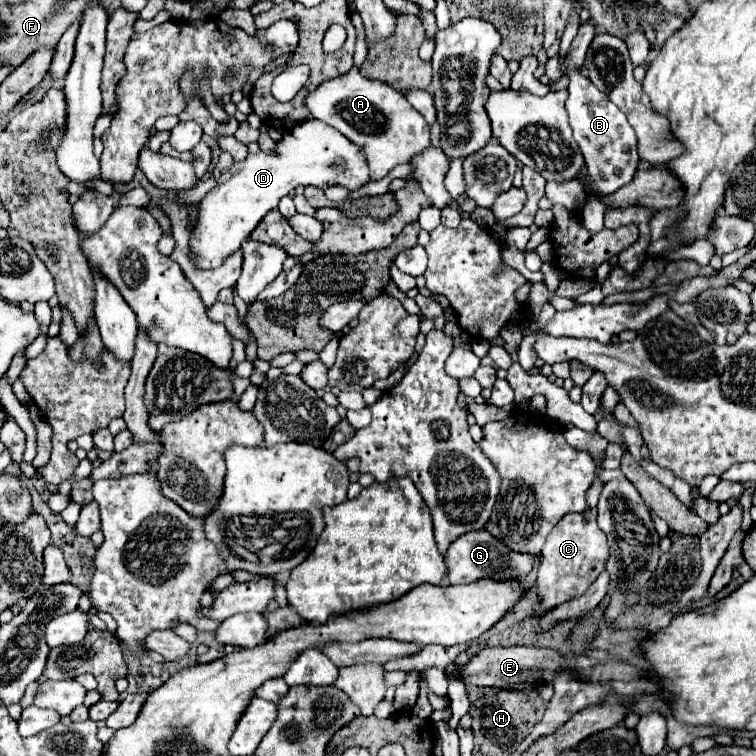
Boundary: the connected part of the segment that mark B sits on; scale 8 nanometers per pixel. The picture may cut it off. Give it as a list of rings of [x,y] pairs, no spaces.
[[[569,69],[569,99],[567,99],[567,111],[569,111],[569,123],[573,127],[573,137],[581,147],[581,153],[585,157],[585,185],[589,195],[611,195],[619,187],[627,185],[639,163],[637,155],[637,139],[635,131],[627,121],[627,115],[611,103],[611,99],[601,93],[583,73],[581,69]]]

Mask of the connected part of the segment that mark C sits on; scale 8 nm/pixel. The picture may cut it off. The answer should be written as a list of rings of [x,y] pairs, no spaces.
[[[585,509],[581,513],[565,515],[557,527],[549,533],[547,543],[541,551],[541,565],[537,577],[537,605],[533,607],[533,615],[541,615],[561,605],[563,601],[575,599],[587,591],[587,587],[599,577],[605,567],[609,555],[607,537],[597,527],[597,511]]]

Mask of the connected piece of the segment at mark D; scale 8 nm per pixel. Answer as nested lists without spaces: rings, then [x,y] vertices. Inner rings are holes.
[[[307,119],[305,123],[299,123],[299,127],[293,127],[293,131],[285,133],[281,141],[277,141],[275,151],[257,151],[247,155],[245,161],[233,163],[231,167],[221,171],[221,177],[217,179],[217,185],[205,195],[199,207],[199,215],[195,219],[195,229],[191,231],[189,247],[193,253],[193,261],[203,269],[203,267],[219,267],[227,255],[237,251],[251,235],[251,231],[257,227],[257,223],[273,209],[277,209],[279,199],[289,195],[297,185],[313,185],[319,189],[327,189],[333,185],[341,185],[349,191],[357,191],[363,185],[371,181],[371,175],[367,171],[367,159],[363,159],[363,153],[345,139],[343,133],[335,131],[331,125],[319,121],[319,119]]]

